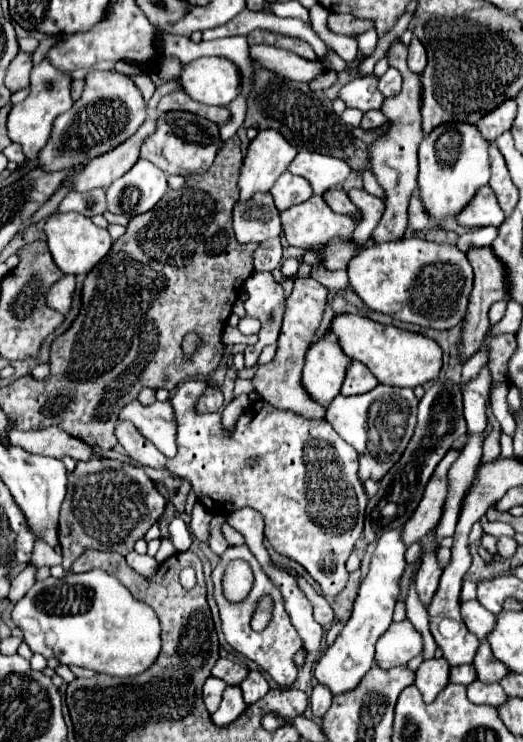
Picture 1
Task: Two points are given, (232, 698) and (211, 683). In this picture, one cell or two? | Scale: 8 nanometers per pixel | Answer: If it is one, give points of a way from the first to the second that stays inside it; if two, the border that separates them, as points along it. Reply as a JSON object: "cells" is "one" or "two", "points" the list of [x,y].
{"cells":"two","points":[[211,716],[218,710],[218,706],[222,702],[223,691],[227,685]]}

